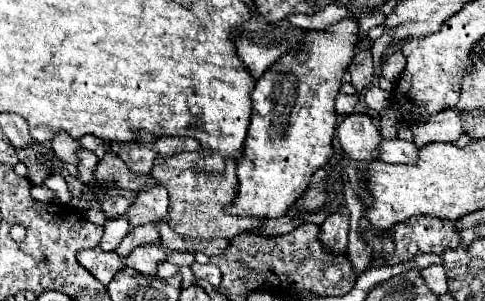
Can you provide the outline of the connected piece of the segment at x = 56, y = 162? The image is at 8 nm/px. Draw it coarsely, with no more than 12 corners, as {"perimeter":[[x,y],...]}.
{"perimeter":[[48,145],[16,149],[28,167],[32,185],[62,173],[62,163]]}

